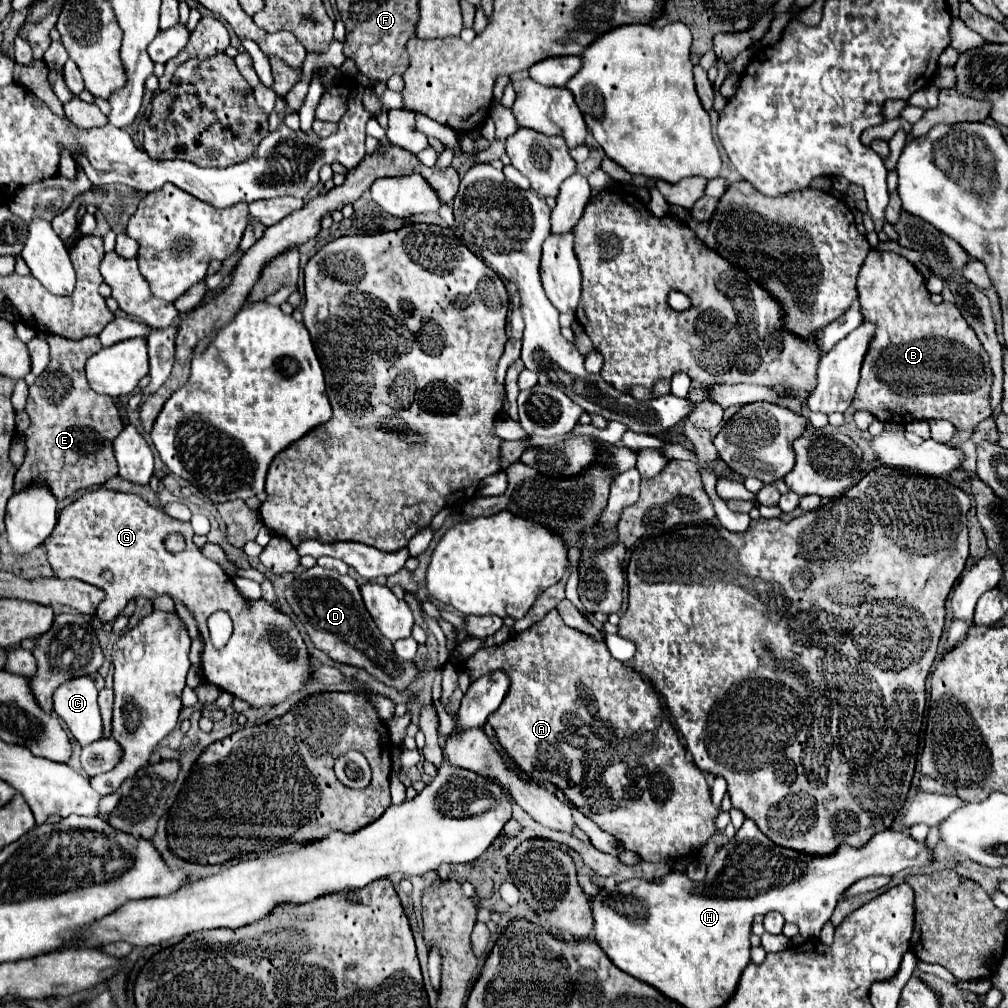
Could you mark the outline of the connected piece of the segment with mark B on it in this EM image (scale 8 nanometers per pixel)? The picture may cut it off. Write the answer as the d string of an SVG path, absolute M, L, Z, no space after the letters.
M870 250L858 274L858 302L866 322L876 326L874 338L862 362L862 376L854 396L854 410L868 410L878 420L906 424L910 420L948 418L958 430L972 430L978 422L992 416L988 388L992 372L984 348L956 304L934 304L926 288L926 278L912 262L894 252Z

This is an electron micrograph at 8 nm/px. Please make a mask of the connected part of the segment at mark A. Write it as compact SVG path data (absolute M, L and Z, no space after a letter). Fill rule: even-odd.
M552 610L540 622L536 622L534 626L530 626L524 632L514 634L504 644L500 644L500 646L482 646L476 654L472 654L472 656L468 656L464 660L464 666L470 672L470 682L476 682L478 678L482 678L486 674L492 674L492 670L504 670L506 676L510 678L510 690L508 690L508 694L504 698L504 704L500 704L500 708L496 710L496 714L492 714L488 718L488 722L492 724L492 728L496 732L498 744L504 748L504 752L508 754L508 758L516 764L516 770L522 776L526 776L530 782L548 784L552 788L562 790L568 802L572 802L584 816L588 816L592 822L596 822L602 830L614 834L622 842L622 846L626 850L636 852L646 862L660 862L662 858L698 856L700 848L716 832L712 820L720 812L720 808L710 802L710 790L708 790L708 784L704 780L702 770L698 770L692 762L686 760L684 744L680 742L678 732L674 730L672 722L664 716L662 704L660 704L660 696L656 694L656 690L652 688L652 684L646 682L638 672L630 670L628 666L624 666L622 662L618 662L616 658L612 658L612 654L608 652L604 640L594 640L592 636L586 636L586 634L582 634L582 632L566 626L562 622L560 614L556 610Z

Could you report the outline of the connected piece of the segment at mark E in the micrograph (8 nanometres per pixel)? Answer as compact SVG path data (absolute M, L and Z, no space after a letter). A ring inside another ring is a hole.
M48 336L50 364L46 376L38 376L30 386L26 412L30 426L22 432L26 440L26 458L14 478L14 492L30 488L36 480L42 482L56 500L64 500L78 490L104 484L116 476L118 466L112 450L114 438L122 432L122 420L114 400L90 390L84 364L102 348L96 336L68 340L64 336Z

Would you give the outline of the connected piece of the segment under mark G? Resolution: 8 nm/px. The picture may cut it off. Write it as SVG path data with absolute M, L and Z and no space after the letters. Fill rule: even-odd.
M98 488L86 492L60 512L54 532L48 536L44 546L48 552L48 562L58 578L78 578L106 592L96 610L96 616L102 622L112 622L124 610L130 598L136 600L142 596L144 600L152 602L158 596L168 594L174 602L182 602L192 612L204 640L202 678L208 684L218 686L222 692L248 702L252 708L278 706L288 696L306 688L314 672L312 658L298 628L274 604L262 598L244 598L230 576L224 574L220 564L202 556L200 548L192 542L192 536L194 534L188 522L166 516L140 496ZM170 532L184 534L184 552L166 552L162 540ZM102 570L110 570L114 574L112 584L104 582L100 576ZM218 610L228 612L234 622L234 632L222 650L210 648L206 628L208 616Z

